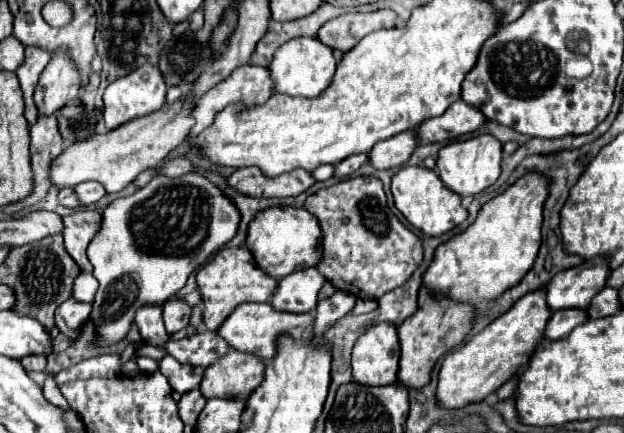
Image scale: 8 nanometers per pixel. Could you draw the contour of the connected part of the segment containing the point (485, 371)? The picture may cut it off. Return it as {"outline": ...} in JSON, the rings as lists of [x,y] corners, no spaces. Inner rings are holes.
{"outline":[[[543,290],[531,292],[523,296],[509,312],[493,320],[483,332],[473,336],[471,342],[447,354],[439,370],[439,384],[435,392],[437,404],[447,410],[457,410],[469,404],[483,402],[527,364],[529,356],[543,340],[543,330],[549,318],[551,310],[547,308]]]}

